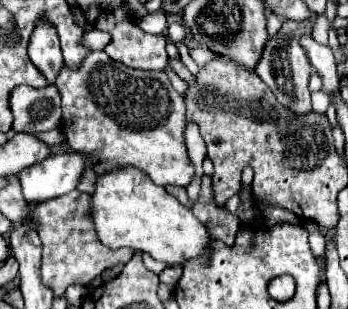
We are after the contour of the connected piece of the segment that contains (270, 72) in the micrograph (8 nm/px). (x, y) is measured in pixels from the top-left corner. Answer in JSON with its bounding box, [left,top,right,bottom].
[256,21,312,115]

